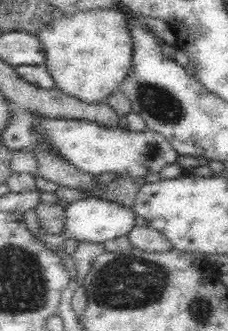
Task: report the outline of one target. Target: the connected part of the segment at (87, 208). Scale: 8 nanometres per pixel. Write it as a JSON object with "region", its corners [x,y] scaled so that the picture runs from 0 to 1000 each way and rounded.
{"region":[[[382,595],[276,616],[276,622],[285,647],[268,710],[289,722],[338,728],[342,737],[360,731],[452,737],[557,710],[592,683],[596,653],[575,631],[461,601]]]}

